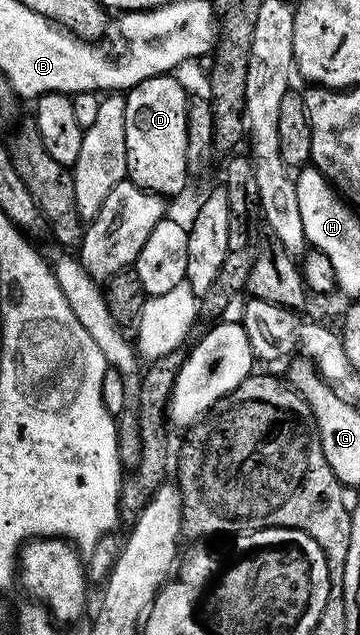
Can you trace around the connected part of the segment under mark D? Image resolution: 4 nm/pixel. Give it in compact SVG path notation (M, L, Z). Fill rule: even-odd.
M157 75L123 94L124 146L127 176L150 193L169 195L184 185L187 163L187 111L189 96L172 75Z

